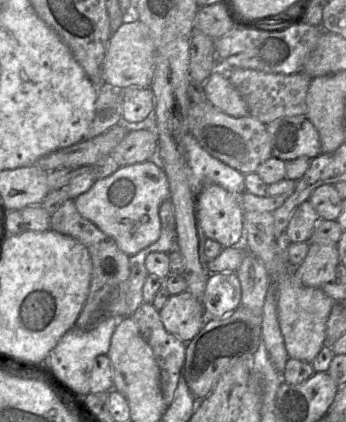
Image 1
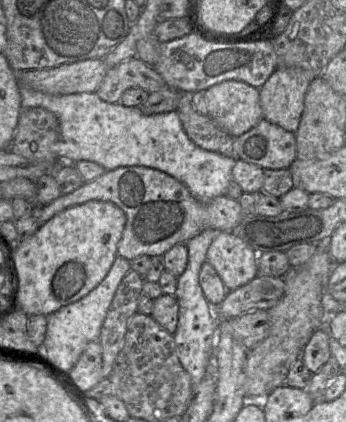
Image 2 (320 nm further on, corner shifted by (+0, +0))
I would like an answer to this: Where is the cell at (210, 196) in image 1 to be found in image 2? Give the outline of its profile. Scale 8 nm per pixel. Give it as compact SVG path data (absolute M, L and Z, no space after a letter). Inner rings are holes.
M229 231L218 232L208 248L207 261L217 271L228 291L247 284L259 274L258 253Z

